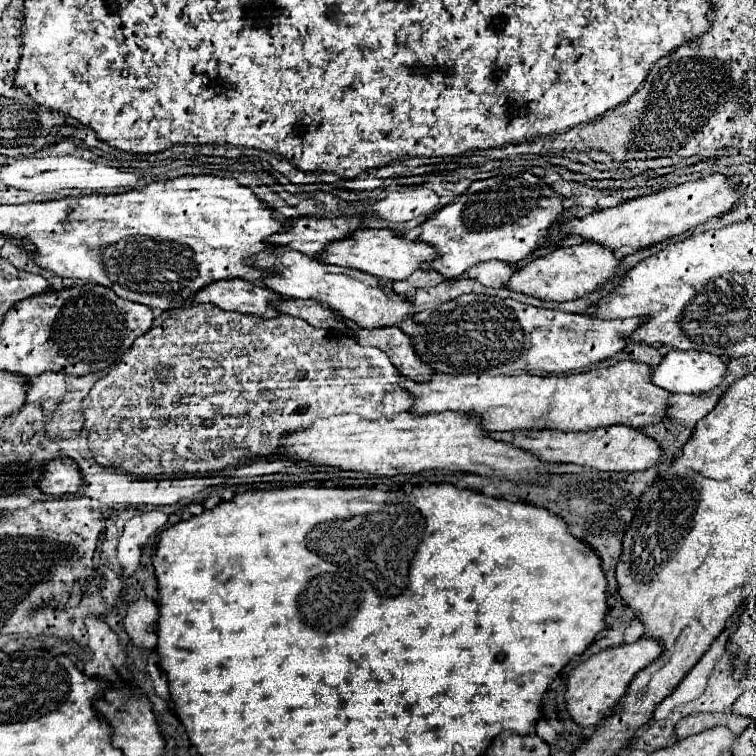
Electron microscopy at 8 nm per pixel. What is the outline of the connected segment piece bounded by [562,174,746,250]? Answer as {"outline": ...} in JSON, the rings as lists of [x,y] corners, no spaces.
{"outline":[[[708,174],[694,182],[678,184],[666,190],[652,192],[648,196],[626,200],[624,204],[618,204],[608,210],[592,212],[584,218],[574,218],[566,222],[562,230],[568,236],[578,234],[584,240],[608,246],[610,250],[620,250],[624,246],[630,246],[636,250],[636,248],[644,248],[644,246],[652,246],[662,240],[668,240],[676,234],[682,234],[690,228],[704,224],[708,218],[730,212],[744,198],[744,194],[746,194],[746,184],[732,182],[724,174]]]}

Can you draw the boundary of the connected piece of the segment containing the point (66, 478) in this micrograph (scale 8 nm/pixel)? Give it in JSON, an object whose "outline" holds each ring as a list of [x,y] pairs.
{"outline":[[[54,458],[52,462],[42,466],[44,476],[40,478],[38,486],[44,494],[62,496],[62,494],[76,494],[82,490],[82,470],[72,458]]]}

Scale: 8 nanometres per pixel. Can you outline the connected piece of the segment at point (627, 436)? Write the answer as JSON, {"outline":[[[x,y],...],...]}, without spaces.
{"outline":[[[614,424],[606,428],[596,428],[588,432],[554,432],[554,430],[512,430],[512,432],[494,432],[496,440],[510,442],[518,448],[530,450],[540,460],[546,462],[572,462],[580,466],[592,466],[610,472],[634,472],[634,470],[648,470],[652,468],[664,448],[658,440],[646,436],[638,428],[628,428],[624,424]]]}

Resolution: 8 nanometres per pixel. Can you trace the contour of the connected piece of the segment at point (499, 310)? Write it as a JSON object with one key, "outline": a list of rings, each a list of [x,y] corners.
{"outline":[[[464,294],[438,306],[432,314],[418,316],[418,334],[412,340],[416,354],[444,374],[522,374],[530,370],[558,374],[596,366],[616,356],[644,320],[642,316],[602,320],[588,314],[536,308],[512,298]]]}

